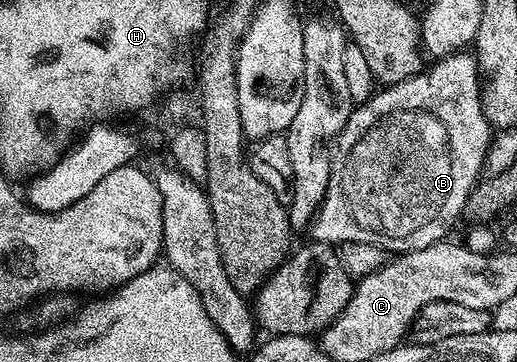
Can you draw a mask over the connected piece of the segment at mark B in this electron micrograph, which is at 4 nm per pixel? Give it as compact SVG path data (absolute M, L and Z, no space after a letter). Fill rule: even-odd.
M439 57L435 66L425 69L421 74L414 74L402 82L395 82L379 89L367 102L355 105L350 111L350 118L339 132L334 148L334 162L330 165L328 192L322 201L322 207L308 227L308 234L313 241L326 242L326 236L338 236L332 230L332 212L334 204L344 206L352 204L354 214L380 230L392 234L392 252L404 254L408 250L428 248L443 241L454 226L454 221L463 217L466 201L474 189L486 165L486 153L492 139L492 127L482 110L482 92L480 74L473 57ZM418 138L434 150L434 154L418 154ZM386 154L394 158L406 158L398 162L386 162Z

